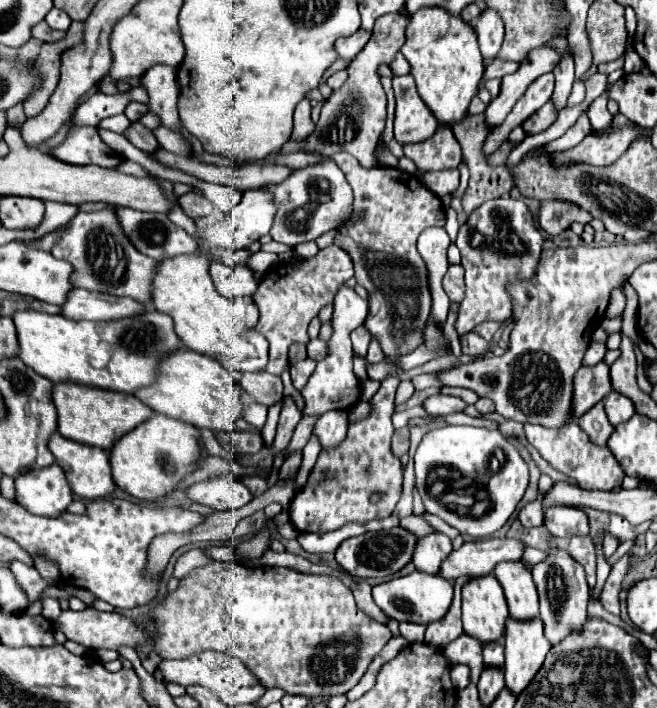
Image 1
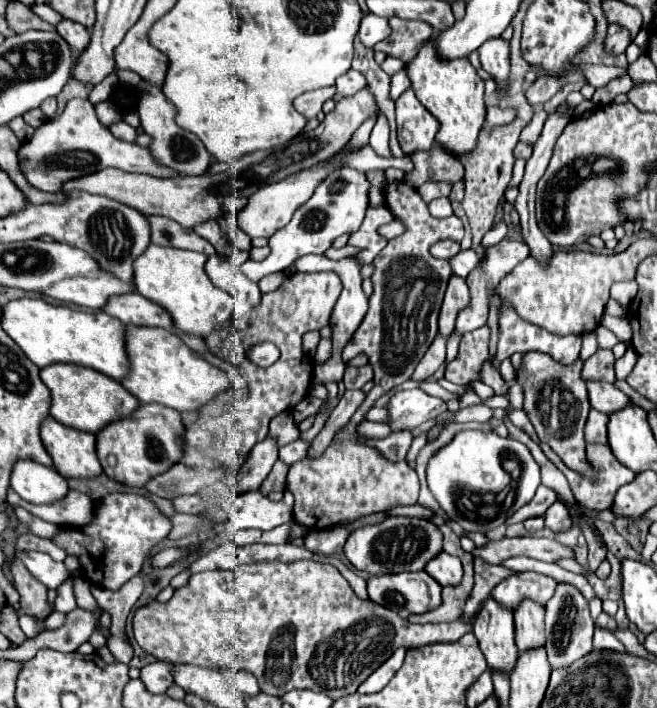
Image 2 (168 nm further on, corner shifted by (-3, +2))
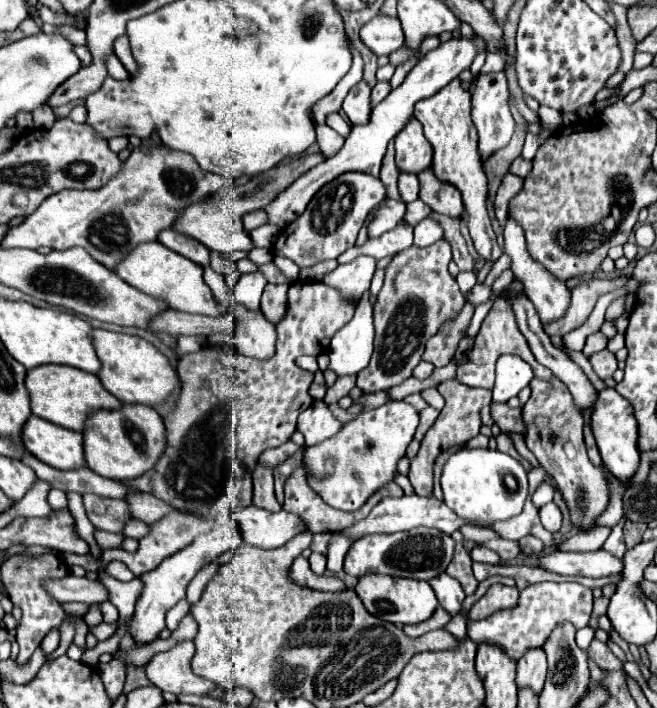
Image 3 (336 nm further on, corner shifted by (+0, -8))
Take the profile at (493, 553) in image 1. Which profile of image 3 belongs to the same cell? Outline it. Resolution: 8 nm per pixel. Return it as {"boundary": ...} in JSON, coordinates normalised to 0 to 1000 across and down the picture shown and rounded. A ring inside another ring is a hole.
{"boundary":[[[922,777],[822,782],[816,799],[855,814],[898,814],[898,816],[935,814],[947,808],[947,791]]]}

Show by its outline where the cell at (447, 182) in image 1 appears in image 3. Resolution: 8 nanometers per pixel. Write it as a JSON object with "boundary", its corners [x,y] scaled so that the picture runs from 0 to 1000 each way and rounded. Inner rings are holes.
{"boundary":[[[630,282],[630,285],[621,288],[621,297],[618,297],[618,305],[615,305],[615,308],[618,308],[621,316],[630,319],[630,316],[636,316],[642,308],[648,308],[654,299],[658,299],[658,297],[651,294],[651,288],[645,288],[642,282]]]}

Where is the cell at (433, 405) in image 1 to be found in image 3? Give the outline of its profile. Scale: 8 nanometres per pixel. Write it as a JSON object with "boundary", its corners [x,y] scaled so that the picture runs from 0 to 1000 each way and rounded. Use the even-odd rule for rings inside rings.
{"boundary":[[[615,565],[588,568],[572,579],[545,585],[539,593],[527,596],[511,616],[466,633],[463,655],[469,658],[475,689],[487,695],[493,709],[514,720],[545,720],[563,698],[597,678],[603,653],[618,641],[636,596],[636,579]]]}

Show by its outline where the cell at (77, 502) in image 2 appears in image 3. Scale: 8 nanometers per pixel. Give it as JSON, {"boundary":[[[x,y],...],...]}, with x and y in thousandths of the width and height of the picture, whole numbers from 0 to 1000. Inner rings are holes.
{"boundary":[[[84,689],[75,694],[72,706],[79,719],[93,719],[104,713],[100,696]]]}

